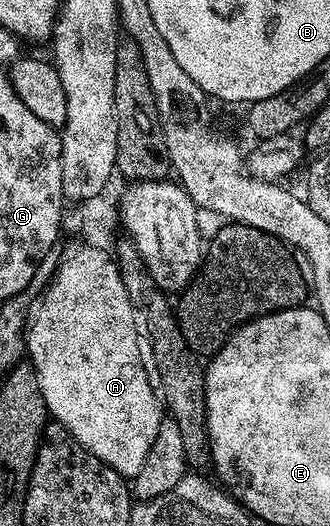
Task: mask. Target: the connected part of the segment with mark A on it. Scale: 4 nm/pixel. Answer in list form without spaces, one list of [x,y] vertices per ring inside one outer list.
[[[78,244],[68,247],[63,262],[54,266],[46,282],[47,290],[26,310],[25,353],[35,369],[48,414],[64,425],[102,465],[113,467],[124,479],[133,479],[141,471],[149,447],[153,447],[161,406],[147,382],[141,334],[129,295],[125,295],[125,283],[121,283],[118,264],[110,252],[95,245]]]

